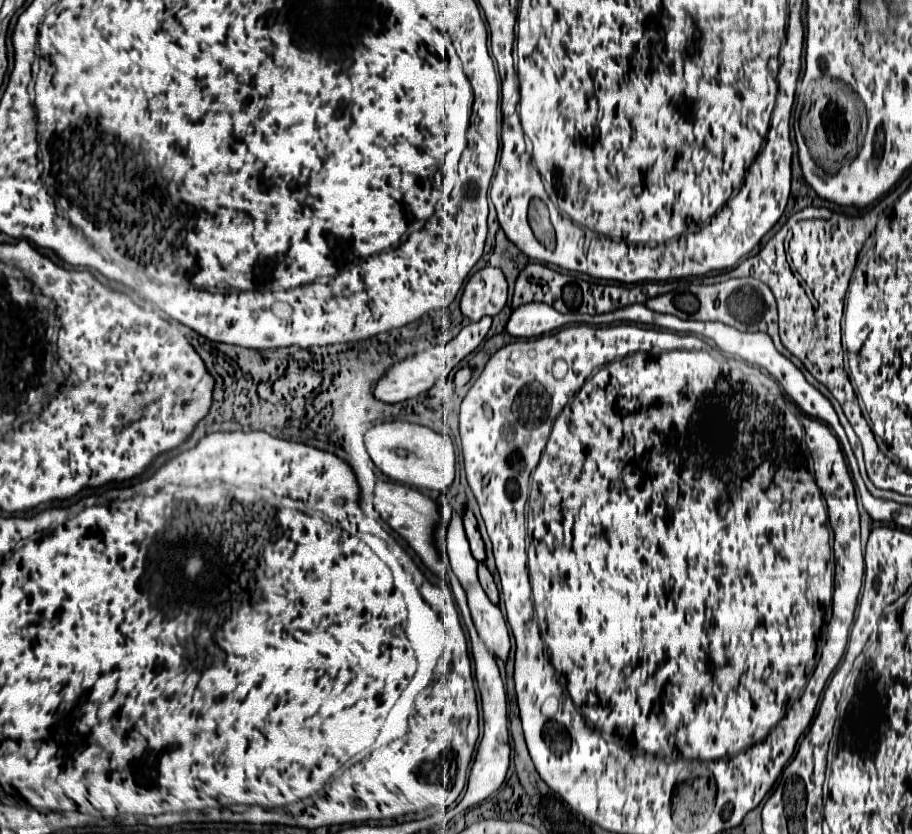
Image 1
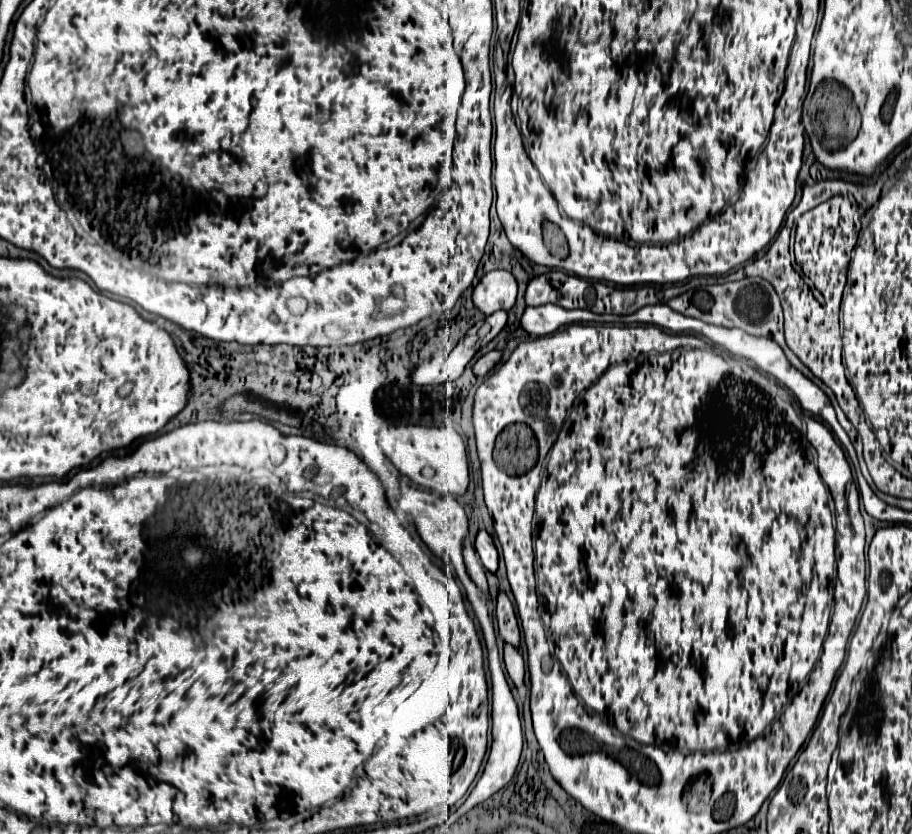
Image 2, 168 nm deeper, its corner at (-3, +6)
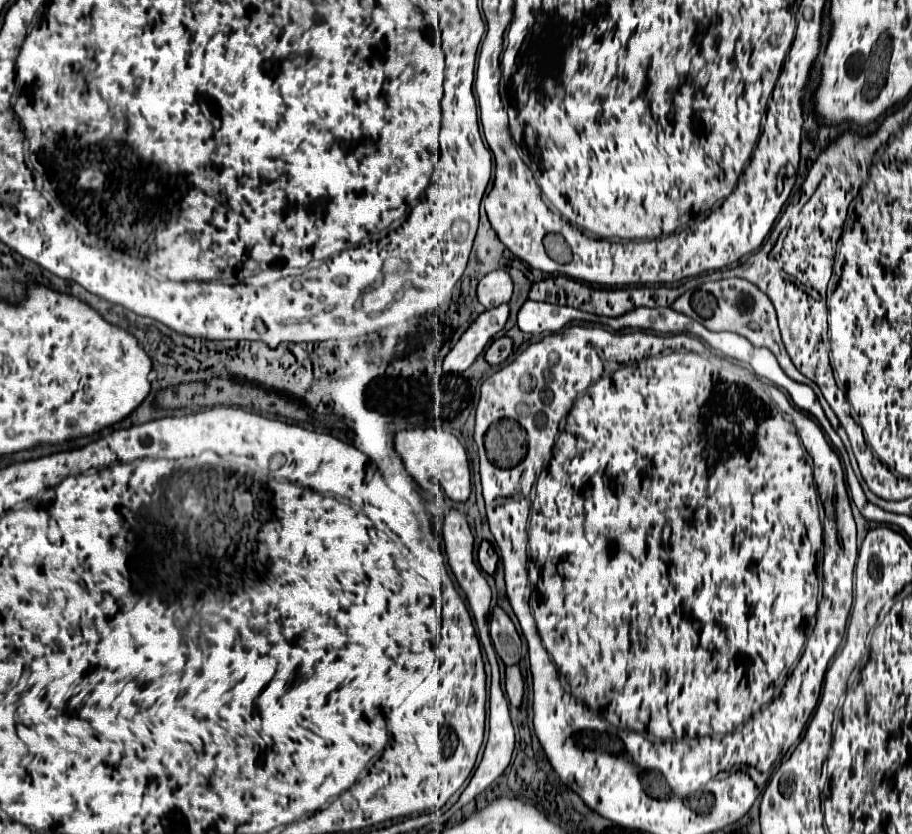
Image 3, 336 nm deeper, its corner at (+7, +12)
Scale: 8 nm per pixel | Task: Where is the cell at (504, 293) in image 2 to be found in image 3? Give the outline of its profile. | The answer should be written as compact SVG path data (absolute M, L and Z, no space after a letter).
M505 270L489 272L477 286L479 302L485 308L493 308L493 306L499 306L503 302L509 302L511 294L513 294L513 282Z

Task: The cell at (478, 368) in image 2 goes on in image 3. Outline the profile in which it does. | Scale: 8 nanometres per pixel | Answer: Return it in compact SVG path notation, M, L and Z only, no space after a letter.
M501 336L497 338L485 352L485 360L491 364L491 366L497 366L501 362L505 362L513 352L513 340L509 336Z

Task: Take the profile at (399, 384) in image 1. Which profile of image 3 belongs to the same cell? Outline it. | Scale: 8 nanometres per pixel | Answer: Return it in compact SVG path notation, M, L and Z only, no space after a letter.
M509 304L485 310L461 336L455 348L447 354L443 362L445 372L465 372L475 362L475 358L483 354L489 340L503 330L507 318L509 318Z

